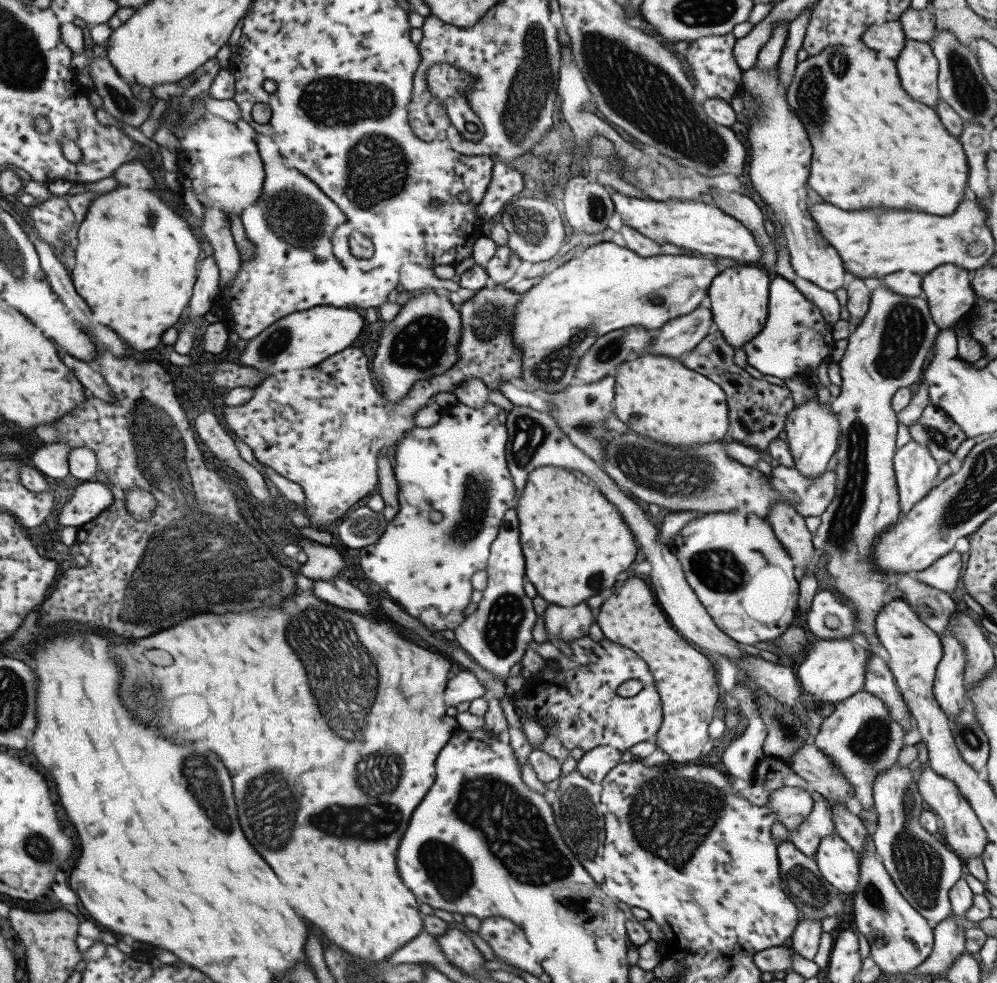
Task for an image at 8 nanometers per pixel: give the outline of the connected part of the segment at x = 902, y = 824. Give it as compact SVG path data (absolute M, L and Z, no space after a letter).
M897 762L883 770L872 790L877 823L871 835L876 852L900 894L936 928L952 910L949 892L957 880L965 876L964 861L920 824L920 815L927 807L911 766L900 767Z

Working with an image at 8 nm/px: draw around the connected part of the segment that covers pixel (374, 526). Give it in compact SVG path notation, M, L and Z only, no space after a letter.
M368 505L356 509L338 526L337 540L349 548L362 549L376 544L389 521L383 513L374 512Z

